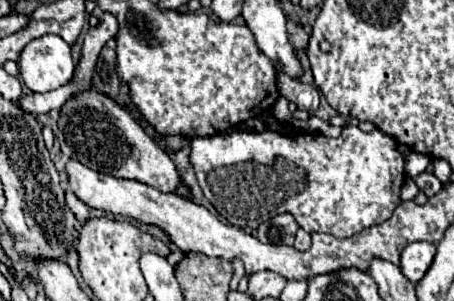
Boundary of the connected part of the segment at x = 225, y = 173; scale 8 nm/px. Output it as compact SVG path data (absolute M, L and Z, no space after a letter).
M345 126L339 138L327 138L321 134L289 138L271 130L261 134L235 130L231 134L191 138L191 164L205 198L229 224L239 228L259 228L263 222L269 222L269 218L287 212L293 214L297 224L309 234L325 232L339 240L389 220L395 206L401 202L399 192L405 182L405 160L393 138L381 130L365 134L355 126Z

